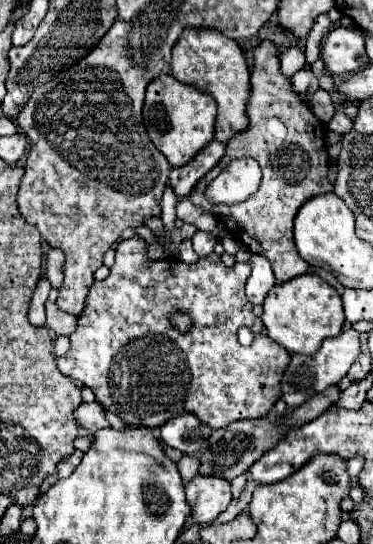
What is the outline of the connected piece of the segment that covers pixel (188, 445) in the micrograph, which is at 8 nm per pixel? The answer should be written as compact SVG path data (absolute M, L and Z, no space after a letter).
M182 414L172 420L168 420L162 426L162 440L164 444L184 452L184 454L194 454L202 448L202 444L210 436L210 428L204 426L194 414Z

